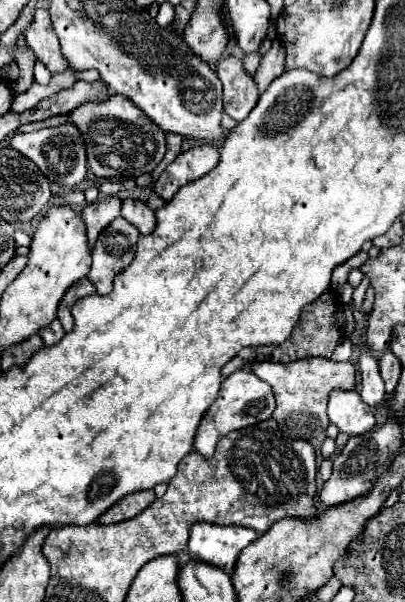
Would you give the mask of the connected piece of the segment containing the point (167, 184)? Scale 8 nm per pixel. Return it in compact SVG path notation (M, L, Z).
M212 144L194 146L178 154L178 158L160 174L160 178L154 182L154 192L168 202L180 186L208 174L218 164L218 160L218 148L214 148Z

